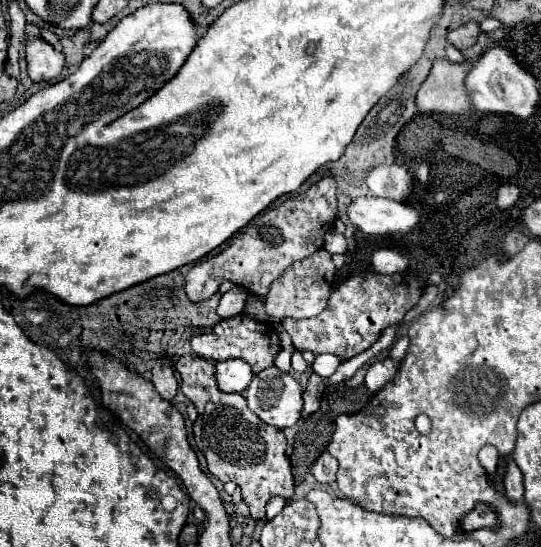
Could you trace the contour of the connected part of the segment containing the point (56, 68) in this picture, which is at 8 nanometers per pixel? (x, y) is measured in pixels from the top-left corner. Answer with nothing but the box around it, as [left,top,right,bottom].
[26,37,64,83]

